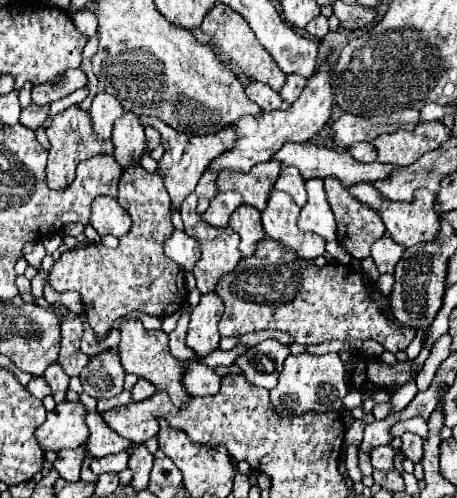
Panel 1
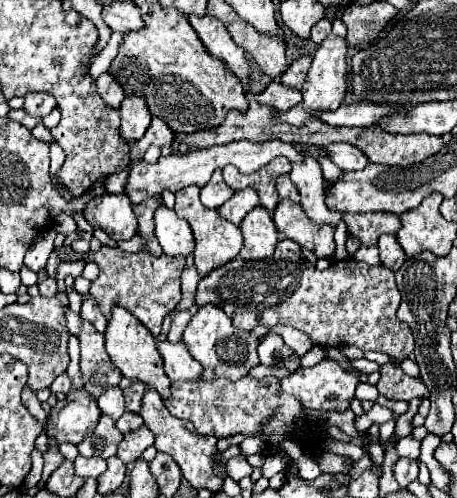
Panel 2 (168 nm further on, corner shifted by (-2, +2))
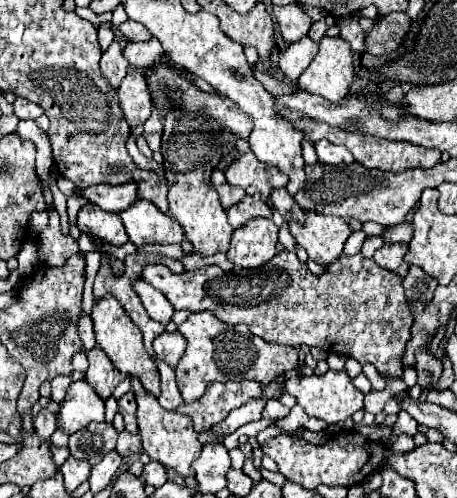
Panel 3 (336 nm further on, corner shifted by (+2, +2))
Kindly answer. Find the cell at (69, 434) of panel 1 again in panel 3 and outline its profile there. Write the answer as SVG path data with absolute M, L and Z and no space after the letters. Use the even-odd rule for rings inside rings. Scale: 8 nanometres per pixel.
M72 382L66 398L60 402L60 412L56 414L56 418L58 430L70 436L90 422L104 420L104 400L92 390L88 382Z

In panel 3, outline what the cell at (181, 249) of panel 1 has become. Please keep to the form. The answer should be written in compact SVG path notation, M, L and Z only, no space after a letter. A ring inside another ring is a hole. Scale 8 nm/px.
M140 200L128 210L122 210L120 218L130 236L130 242L136 246L180 244L184 240L184 230L180 228L180 224L148 200Z

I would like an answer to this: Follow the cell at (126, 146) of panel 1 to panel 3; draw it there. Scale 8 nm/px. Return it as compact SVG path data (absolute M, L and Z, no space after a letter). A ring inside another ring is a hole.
M130 68L116 94L120 98L120 108L124 112L124 118L132 128L148 120L152 112L152 100L148 96L142 70Z

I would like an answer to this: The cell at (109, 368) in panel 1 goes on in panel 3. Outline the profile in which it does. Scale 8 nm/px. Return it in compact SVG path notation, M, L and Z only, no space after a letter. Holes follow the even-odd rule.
M98 346L88 350L86 356L90 362L90 366L86 370L86 382L96 390L96 394L100 398L106 400L114 392L114 388L122 382L124 376L112 366L110 358Z

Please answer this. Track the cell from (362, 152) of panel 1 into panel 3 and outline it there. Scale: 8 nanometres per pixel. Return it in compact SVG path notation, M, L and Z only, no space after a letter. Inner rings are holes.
M318 140L314 142L314 148L316 148L316 154L318 154L318 160L322 164L352 164L354 158L352 154L344 148L344 146L336 146L336 144L330 144L328 140Z

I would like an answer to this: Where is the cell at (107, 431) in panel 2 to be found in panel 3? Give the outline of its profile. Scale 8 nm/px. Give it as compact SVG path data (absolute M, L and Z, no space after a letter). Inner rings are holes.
M92 422L84 430L74 432L70 436L70 454L78 460L86 460L92 466L104 458L104 454L112 452L116 446L118 432L112 422Z

